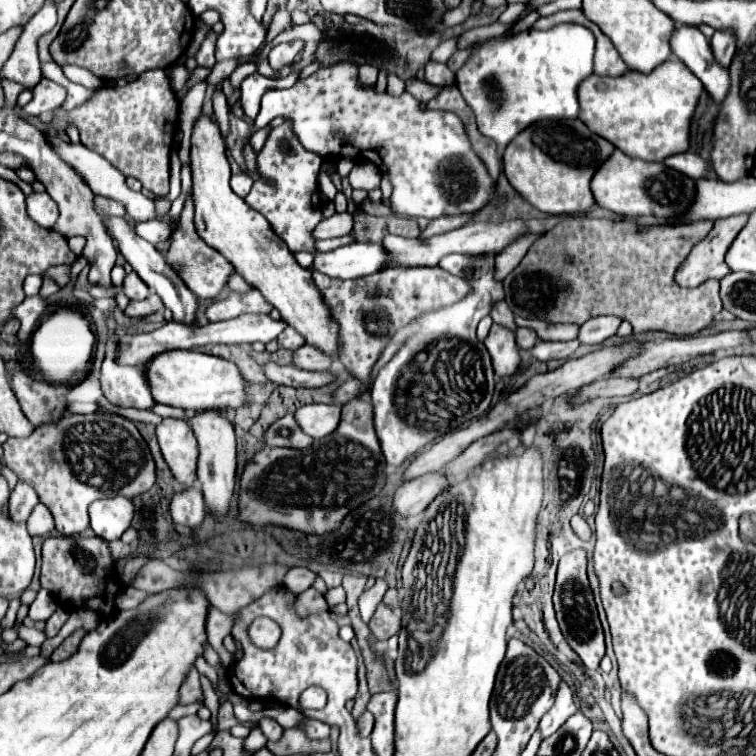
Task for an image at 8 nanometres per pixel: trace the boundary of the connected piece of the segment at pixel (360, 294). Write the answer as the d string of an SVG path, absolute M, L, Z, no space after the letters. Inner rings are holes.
M414 267L410 273L374 273L372 277L362 277L360 281L330 279L314 271L314 283L328 309L332 309L332 319L340 327L338 341L342 365L366 387L370 385L370 371L374 363L400 327L412 323L420 317L420 313L442 309L442 305L452 305L464 299L470 289L462 277L452 277L440 267ZM378 289L380 295L376 295Z

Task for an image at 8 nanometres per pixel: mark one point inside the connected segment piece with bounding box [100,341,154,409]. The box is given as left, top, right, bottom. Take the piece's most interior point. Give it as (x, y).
(125, 386)

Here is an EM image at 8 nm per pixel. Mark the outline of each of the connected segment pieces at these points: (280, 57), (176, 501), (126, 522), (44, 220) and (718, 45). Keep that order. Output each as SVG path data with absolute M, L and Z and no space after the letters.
M290 41L290 43L280 43L280 45L272 47L270 53L268 53L270 67L272 67L274 71L280 71L280 69L284 69L286 65L294 63L294 59L296 59L296 55L302 51L302 47L304 47L304 41Z
M188 487L178 491L176 497L172 497L170 501L170 515L178 525L198 527L206 515L206 505L200 487Z
M126 497L98 499L90 505L90 527L106 541L120 539L120 535L130 527L132 517L134 505Z
M32 193L28 199L28 215L42 227L52 227L58 219L58 205L48 193Z
M716 31L714 37L710 39L710 47L712 47L716 61L720 61L720 65L724 65L724 67L730 67L730 61L736 51L736 39L732 37L732 33L730 31Z

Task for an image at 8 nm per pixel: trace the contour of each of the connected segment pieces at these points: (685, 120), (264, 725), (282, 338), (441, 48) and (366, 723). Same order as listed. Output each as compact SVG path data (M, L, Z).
M670 57L648 75L636 71L626 71L620 77L592 75L580 85L580 121L630 157L664 161L688 149L690 119L702 89L700 79L676 57Z
M262 717L258 721L258 727L262 729L262 733L266 735L268 741L278 741L282 737L282 727L274 719L270 719L270 717Z
M288 327L286 331L282 331L282 333L278 335L278 341L280 341L282 347L292 349L292 351L296 351L298 347L304 345L304 337L300 337L300 333L296 333L292 327Z
M458 37L446 39L436 47L436 51L432 51L432 59L438 63L446 63L456 53L456 49L458 49Z
M366 711L366 713L356 721L356 725L358 725L358 733L360 733L362 737L368 737L370 731L372 731L372 727L374 727L374 717L372 717L372 713Z

